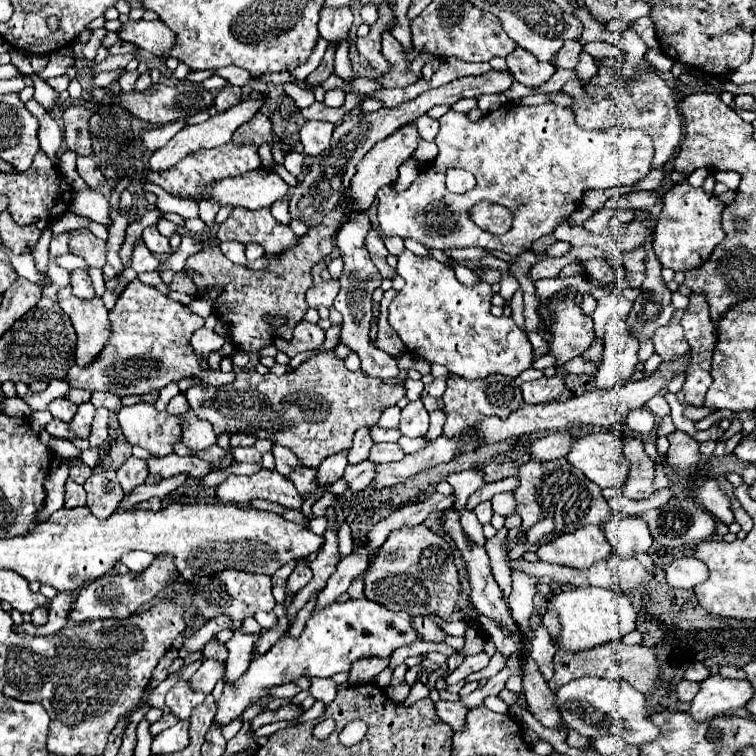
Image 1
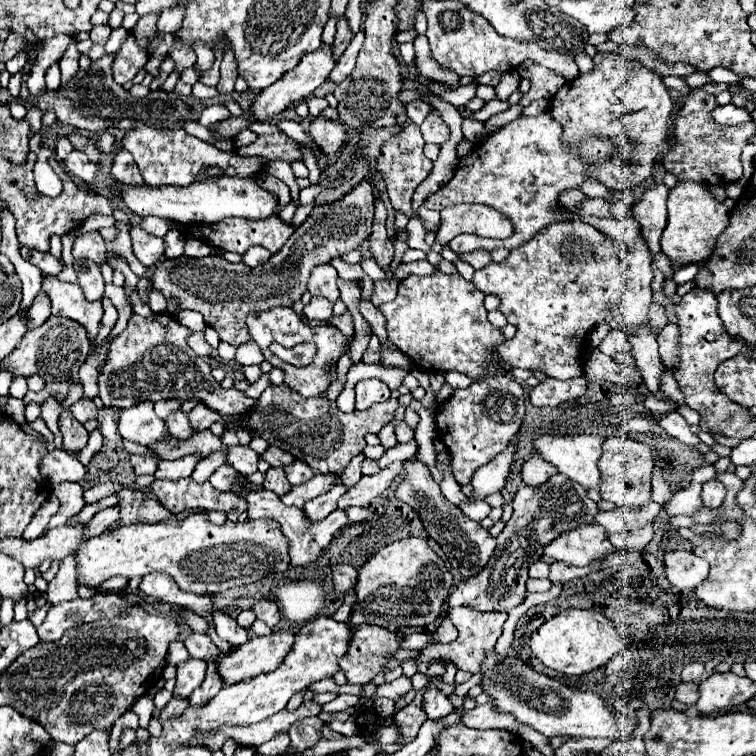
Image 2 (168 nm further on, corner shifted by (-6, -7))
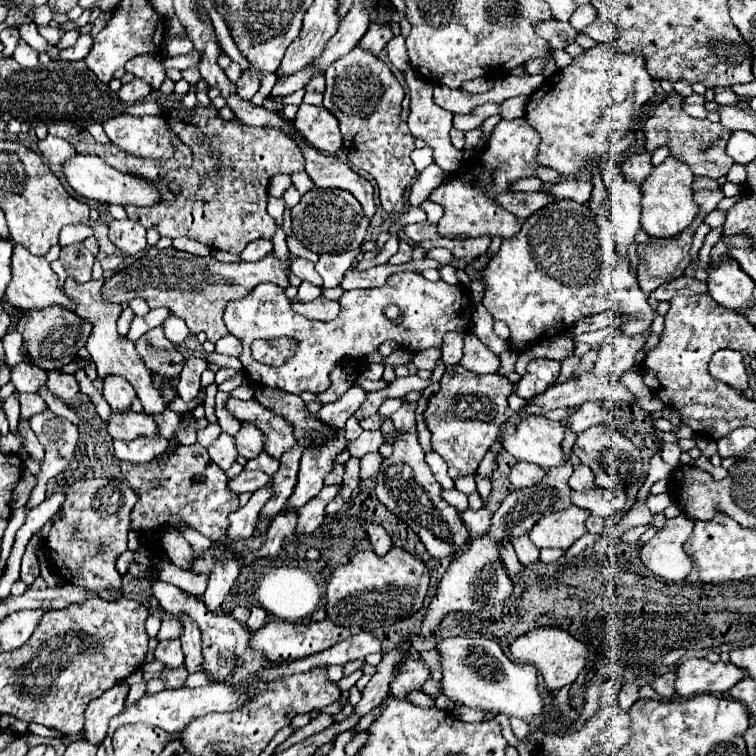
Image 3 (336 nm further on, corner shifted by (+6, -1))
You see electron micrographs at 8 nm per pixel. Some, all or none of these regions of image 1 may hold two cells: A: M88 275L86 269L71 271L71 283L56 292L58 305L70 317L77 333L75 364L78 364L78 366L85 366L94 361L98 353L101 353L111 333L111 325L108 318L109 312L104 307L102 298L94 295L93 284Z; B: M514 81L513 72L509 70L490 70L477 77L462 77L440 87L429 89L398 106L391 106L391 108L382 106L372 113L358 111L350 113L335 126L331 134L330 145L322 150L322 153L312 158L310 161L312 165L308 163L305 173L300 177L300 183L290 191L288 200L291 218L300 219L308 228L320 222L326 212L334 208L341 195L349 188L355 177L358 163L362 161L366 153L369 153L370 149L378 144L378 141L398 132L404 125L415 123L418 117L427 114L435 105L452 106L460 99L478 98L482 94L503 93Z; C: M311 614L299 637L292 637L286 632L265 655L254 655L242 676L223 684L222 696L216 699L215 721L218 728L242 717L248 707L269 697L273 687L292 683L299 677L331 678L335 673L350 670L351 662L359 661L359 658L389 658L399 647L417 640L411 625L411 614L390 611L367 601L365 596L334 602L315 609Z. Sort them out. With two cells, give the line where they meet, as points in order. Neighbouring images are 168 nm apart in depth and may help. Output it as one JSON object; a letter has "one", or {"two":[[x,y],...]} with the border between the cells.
{"A":{"two":[[69,284],[71,290],[77,296],[82,298],[94,296]]},"B":"one","C":"one"}

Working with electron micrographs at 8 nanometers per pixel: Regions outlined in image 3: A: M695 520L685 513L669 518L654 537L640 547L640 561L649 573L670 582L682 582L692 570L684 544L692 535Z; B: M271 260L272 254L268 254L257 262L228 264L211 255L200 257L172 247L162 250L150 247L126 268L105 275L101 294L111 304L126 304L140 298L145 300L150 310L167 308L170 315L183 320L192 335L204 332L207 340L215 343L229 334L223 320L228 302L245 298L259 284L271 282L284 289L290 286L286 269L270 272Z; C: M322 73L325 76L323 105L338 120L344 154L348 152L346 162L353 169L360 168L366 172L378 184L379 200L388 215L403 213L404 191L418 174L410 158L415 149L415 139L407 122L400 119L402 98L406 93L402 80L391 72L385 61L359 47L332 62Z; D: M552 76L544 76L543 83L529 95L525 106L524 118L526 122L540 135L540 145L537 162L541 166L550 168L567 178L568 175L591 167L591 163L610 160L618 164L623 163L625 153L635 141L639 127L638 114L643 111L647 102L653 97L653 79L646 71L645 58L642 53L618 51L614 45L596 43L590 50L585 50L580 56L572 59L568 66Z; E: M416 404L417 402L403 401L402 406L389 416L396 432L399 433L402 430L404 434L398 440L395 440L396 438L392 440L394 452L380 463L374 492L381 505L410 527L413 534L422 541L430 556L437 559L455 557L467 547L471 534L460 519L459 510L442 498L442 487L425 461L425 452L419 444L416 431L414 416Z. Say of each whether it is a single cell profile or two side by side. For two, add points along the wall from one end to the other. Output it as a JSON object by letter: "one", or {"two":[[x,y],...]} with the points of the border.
{"A":"one","B":"one","C":"one","D":"one","E":"one"}

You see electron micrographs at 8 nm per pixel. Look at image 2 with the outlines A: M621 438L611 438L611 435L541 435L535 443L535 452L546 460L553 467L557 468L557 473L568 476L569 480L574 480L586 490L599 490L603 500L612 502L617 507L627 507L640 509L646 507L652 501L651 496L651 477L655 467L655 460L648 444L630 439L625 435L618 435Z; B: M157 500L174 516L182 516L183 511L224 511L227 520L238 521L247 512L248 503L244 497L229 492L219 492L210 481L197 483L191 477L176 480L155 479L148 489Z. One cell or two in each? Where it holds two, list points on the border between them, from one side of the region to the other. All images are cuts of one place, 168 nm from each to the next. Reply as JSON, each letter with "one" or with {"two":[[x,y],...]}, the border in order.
{"A":{"two":[[606,435],[602,445],[602,453],[598,460],[598,468],[602,477],[599,489]]},"B":"one"}

